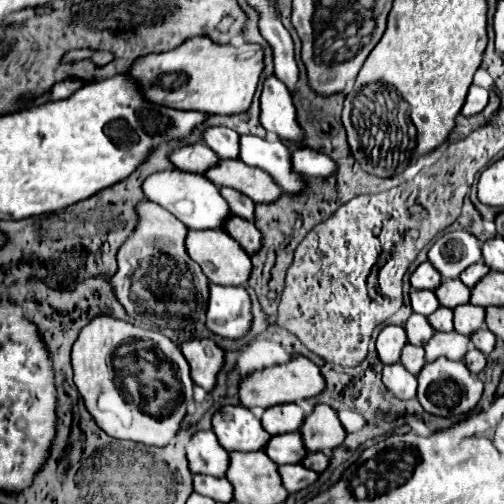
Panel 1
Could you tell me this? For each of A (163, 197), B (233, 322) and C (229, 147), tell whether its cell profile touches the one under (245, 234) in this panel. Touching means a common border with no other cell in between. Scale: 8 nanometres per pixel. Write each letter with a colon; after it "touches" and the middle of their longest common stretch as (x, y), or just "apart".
A: touches (228, 223)
B: apart
C: apart

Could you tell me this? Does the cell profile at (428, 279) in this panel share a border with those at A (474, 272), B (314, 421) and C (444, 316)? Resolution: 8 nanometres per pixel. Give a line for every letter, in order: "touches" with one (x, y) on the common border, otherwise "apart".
A: apart
B: apart
C: apart

